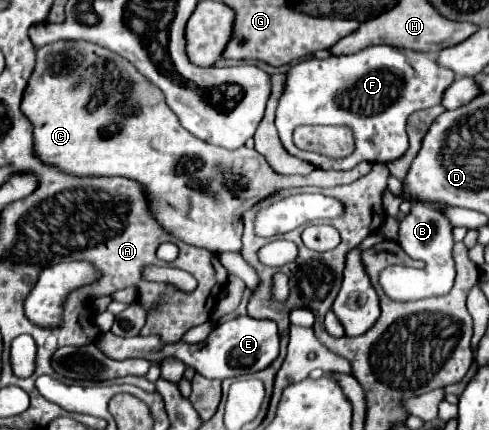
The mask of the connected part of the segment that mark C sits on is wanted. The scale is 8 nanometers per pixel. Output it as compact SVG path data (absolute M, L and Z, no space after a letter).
M58 41L36 49L36 67L22 97L22 113L32 123L34 155L74 177L128 177L146 189L152 219L172 237L212 253L240 251L242 213L254 203L284 187L334 187L356 181L370 171L362 161L350 171L312 171L308 175L282 175L256 149L224 149L196 139L168 109L164 95L120 55L86 41Z

